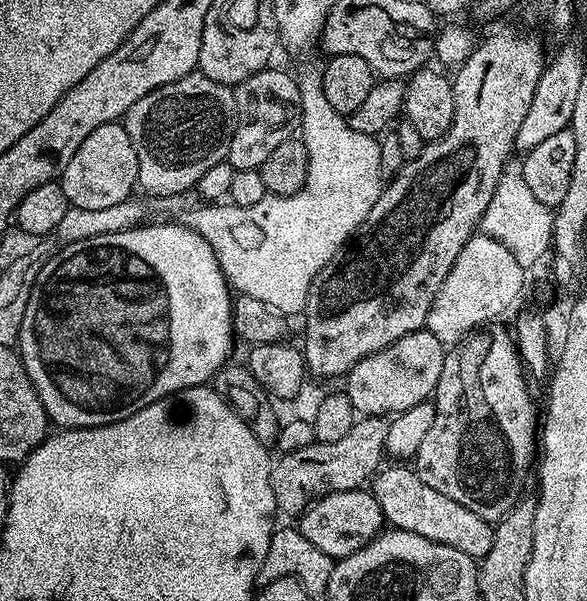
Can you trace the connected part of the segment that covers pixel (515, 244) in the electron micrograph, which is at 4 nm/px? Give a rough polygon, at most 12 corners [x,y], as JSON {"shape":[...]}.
{"shape":[[501,176],[481,231],[526,270],[547,257],[553,211]]}

